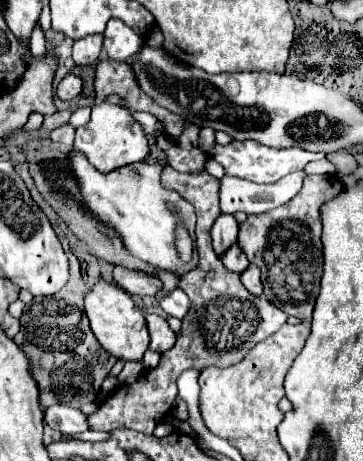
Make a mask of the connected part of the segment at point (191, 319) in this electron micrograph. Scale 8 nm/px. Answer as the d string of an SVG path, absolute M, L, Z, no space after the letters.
M165 166L161 174L161 182L163 186L179 192L197 210L195 234L197 234L199 264L195 270L183 274L177 284L189 296L191 310L187 318L183 320L181 334L177 336L175 346L161 354L159 366L149 372L143 372L137 378L137 382L129 386L127 384L117 386L115 392L109 394L99 404L97 412L87 416L89 430L109 432L115 428L131 428L131 430L151 434L153 428L169 416L171 406L177 398L177 378L183 370L187 368L203 370L207 366L225 368L225 366L237 364L257 342L277 332L287 320L287 314L279 310L277 306L273 306L267 298L259 298L247 292L239 280L239 274L225 270L225 266L221 264L221 258L211 248L209 230L215 218L221 214L219 204L217 204L219 180L215 180L207 170L193 172L193 174L181 174L175 168Z

